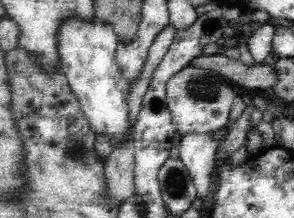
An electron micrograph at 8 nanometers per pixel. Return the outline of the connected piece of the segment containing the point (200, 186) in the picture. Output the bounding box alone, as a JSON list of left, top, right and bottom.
[179,133,218,198]

